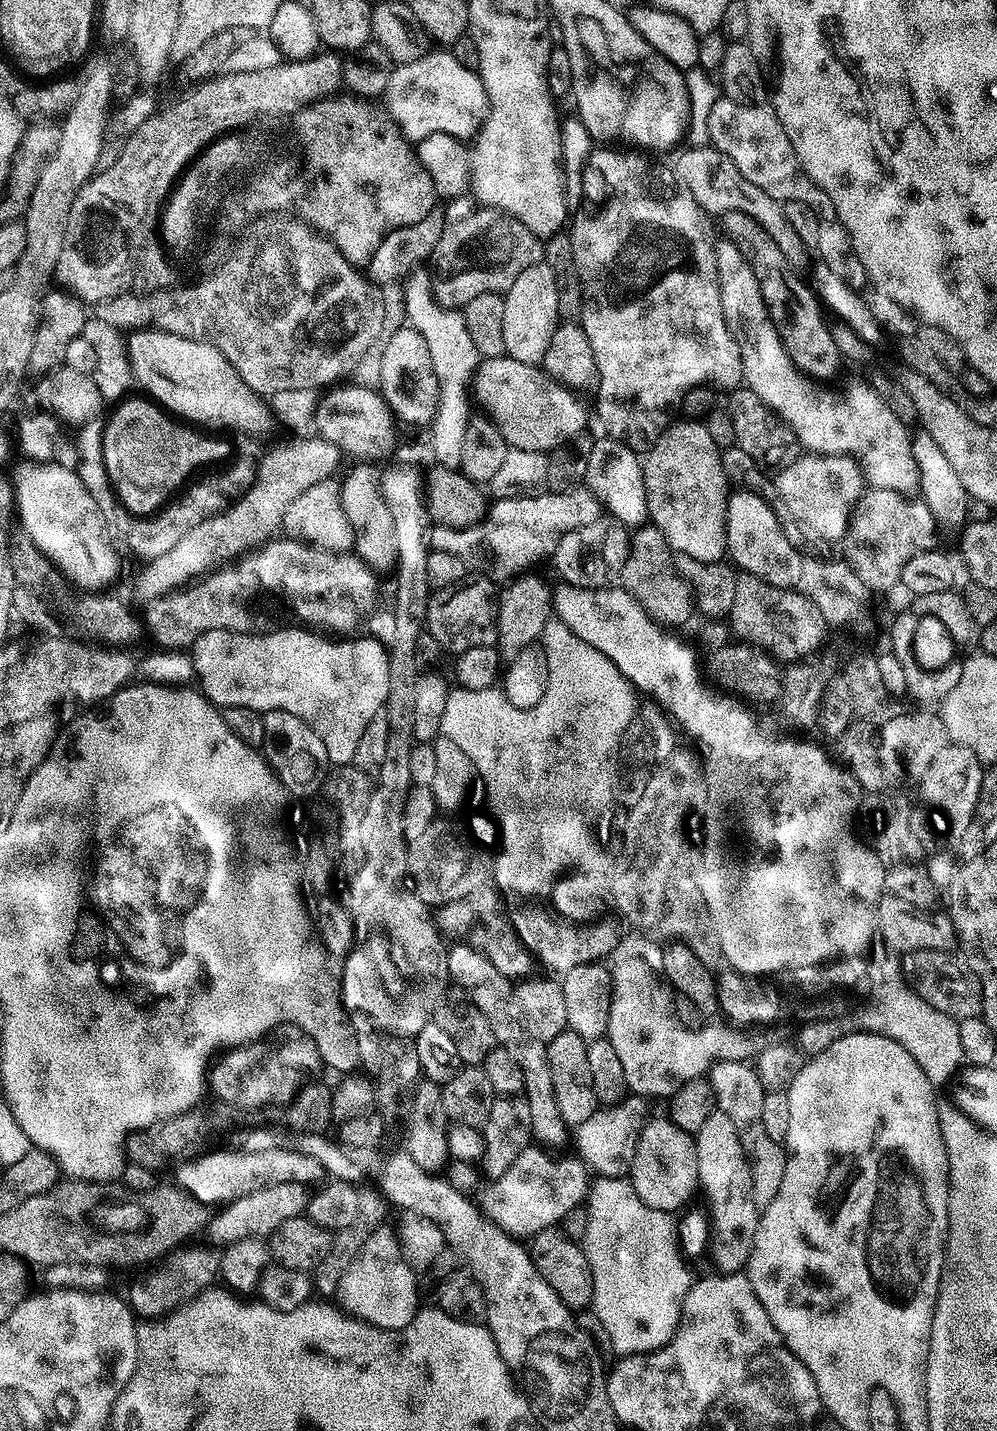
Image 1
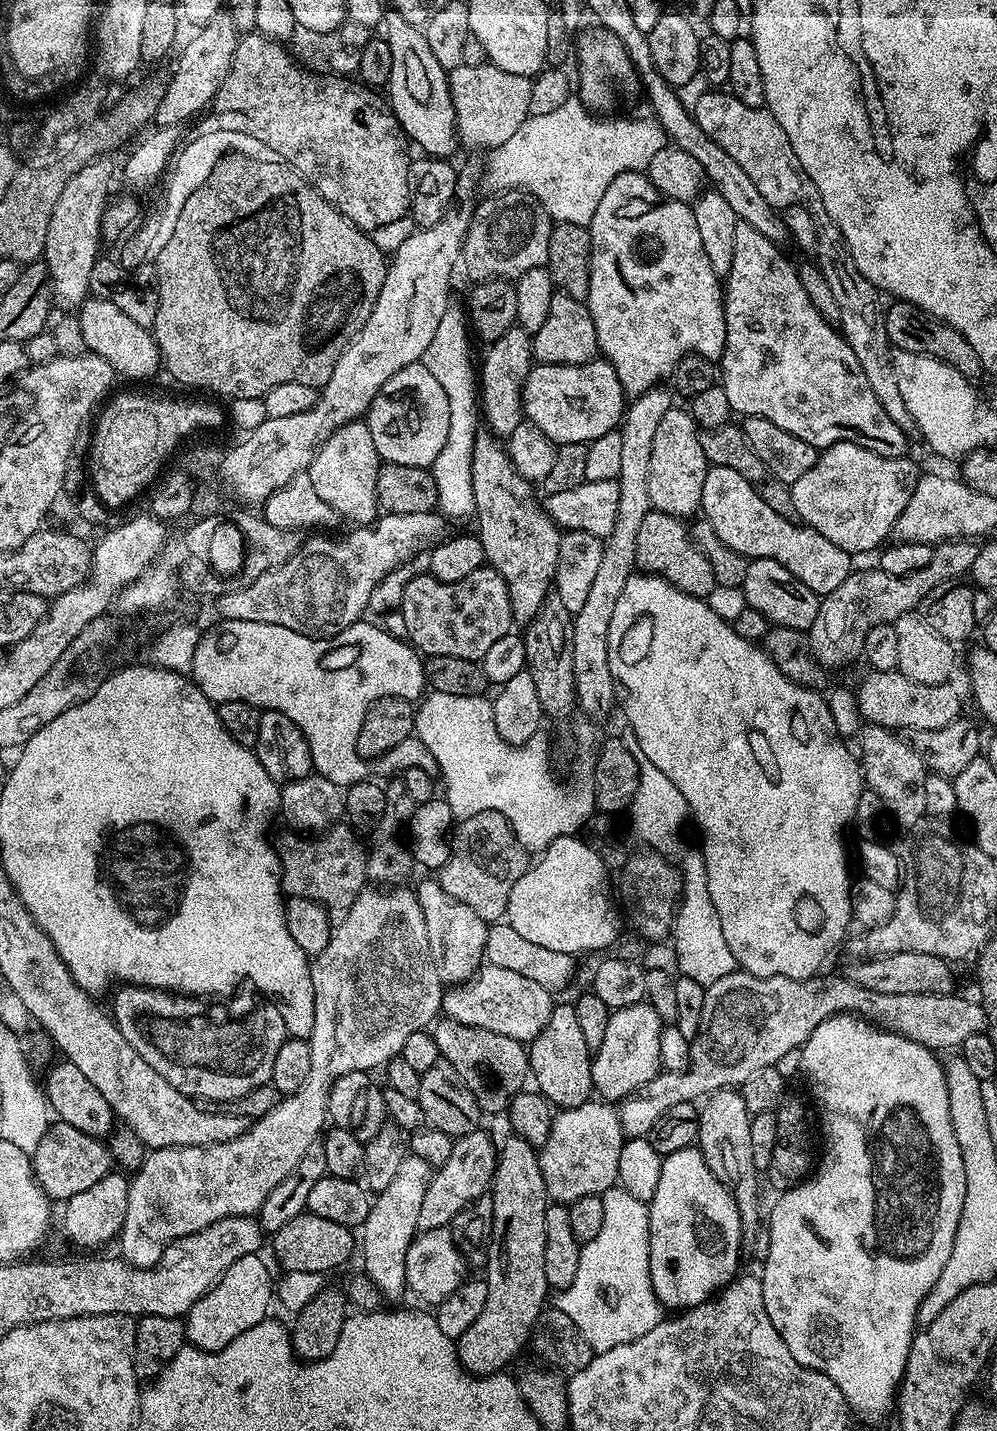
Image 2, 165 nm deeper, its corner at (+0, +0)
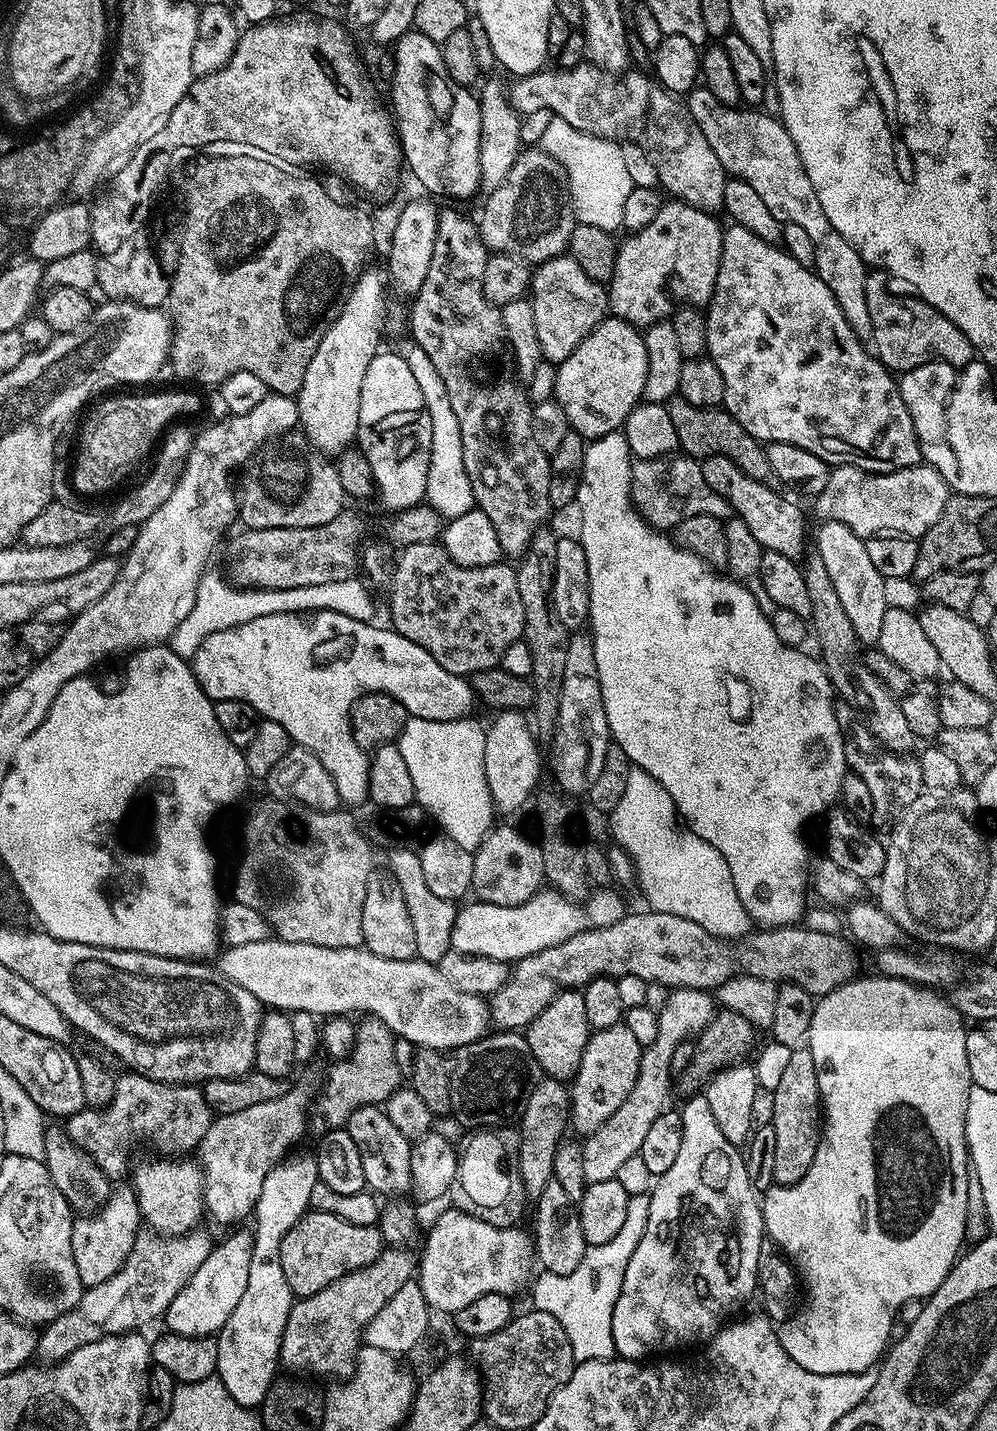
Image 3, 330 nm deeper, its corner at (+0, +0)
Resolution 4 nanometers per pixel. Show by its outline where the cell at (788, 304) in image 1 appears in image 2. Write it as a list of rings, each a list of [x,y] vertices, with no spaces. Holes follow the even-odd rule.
[[[737,223],[734,230],[734,262],[722,284],[726,314],[726,346],[718,361],[718,380],[724,385],[733,413],[743,418],[766,418],[774,426],[810,442],[818,450],[838,442],[854,442],[866,450],[874,450],[882,458],[901,459],[908,448],[909,433],[904,432],[882,410],[882,402],[870,390],[854,350],[837,329],[831,328],[818,314],[799,282],[797,265],[780,253],[770,238],[758,234],[754,226]]]

